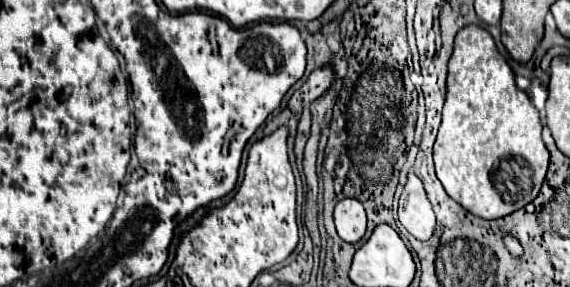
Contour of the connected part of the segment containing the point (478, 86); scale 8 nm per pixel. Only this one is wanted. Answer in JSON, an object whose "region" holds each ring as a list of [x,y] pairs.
{"region":[[[465,26],[455,36],[447,100],[433,154],[445,192],[485,220],[497,220],[527,206],[545,180],[549,150],[541,140],[539,110],[517,88],[511,68],[483,26]]]}

